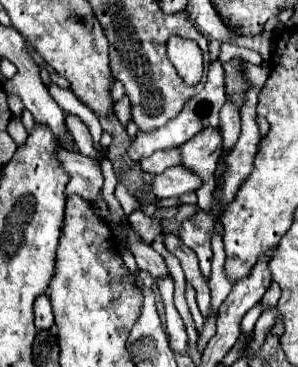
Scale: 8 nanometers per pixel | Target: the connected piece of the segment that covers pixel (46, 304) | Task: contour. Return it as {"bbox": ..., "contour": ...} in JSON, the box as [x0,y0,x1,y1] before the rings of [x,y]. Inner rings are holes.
{"bbox":[34,294,54,328],"contour":[[[46,294],[38,296],[34,302],[34,316],[36,316],[36,326],[38,328],[50,328],[54,324],[54,312],[50,298]]]}

